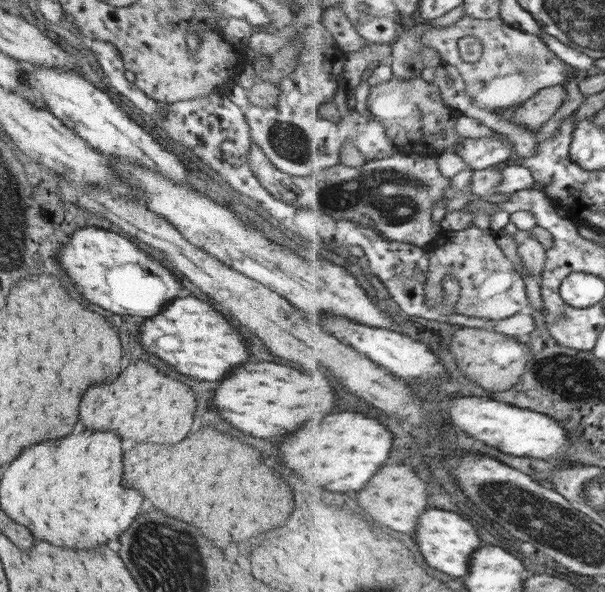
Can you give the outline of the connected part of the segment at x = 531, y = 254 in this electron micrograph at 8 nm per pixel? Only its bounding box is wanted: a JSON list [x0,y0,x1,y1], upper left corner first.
[514,229,548,280]

